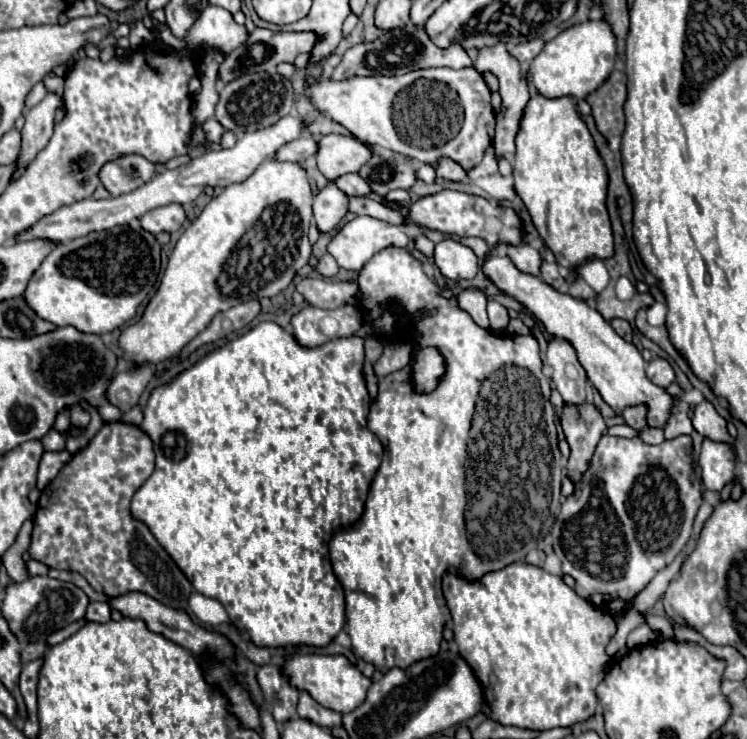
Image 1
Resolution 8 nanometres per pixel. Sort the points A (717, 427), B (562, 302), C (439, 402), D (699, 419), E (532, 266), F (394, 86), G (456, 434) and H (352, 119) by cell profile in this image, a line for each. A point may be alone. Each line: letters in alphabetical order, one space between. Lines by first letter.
A D
B
C G
E
F H

